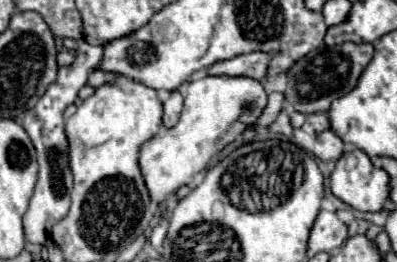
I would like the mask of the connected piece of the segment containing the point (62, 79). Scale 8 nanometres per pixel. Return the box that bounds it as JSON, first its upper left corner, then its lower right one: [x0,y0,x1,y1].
[21,39,103,245]

